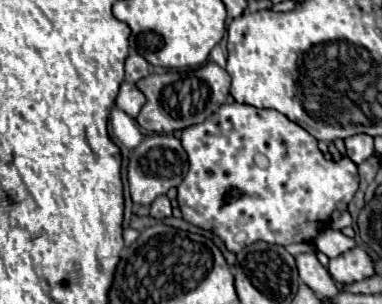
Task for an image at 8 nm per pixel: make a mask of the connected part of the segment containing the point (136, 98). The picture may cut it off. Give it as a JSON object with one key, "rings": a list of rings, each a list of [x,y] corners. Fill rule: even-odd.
{"rings":[[[123,83],[121,85],[119,95],[115,99],[115,105],[119,109],[123,109],[129,117],[137,117],[143,103],[145,103],[145,95],[141,95],[141,91],[137,91],[137,87],[133,83]]]}

